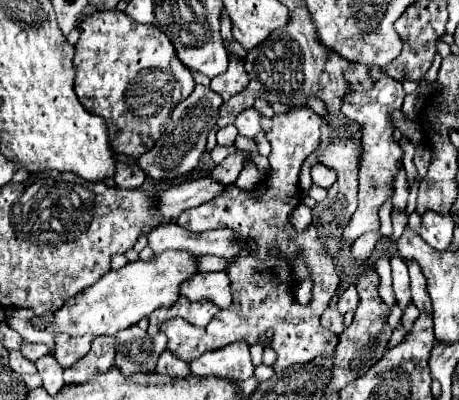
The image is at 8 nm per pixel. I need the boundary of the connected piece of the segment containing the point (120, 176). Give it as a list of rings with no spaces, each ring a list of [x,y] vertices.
[[[116,164],[116,172],[114,172],[114,182],[118,188],[126,188],[126,190],[134,190],[138,186],[142,186],[142,182],[146,180],[146,174],[138,168],[138,166],[126,166],[126,164]]]

